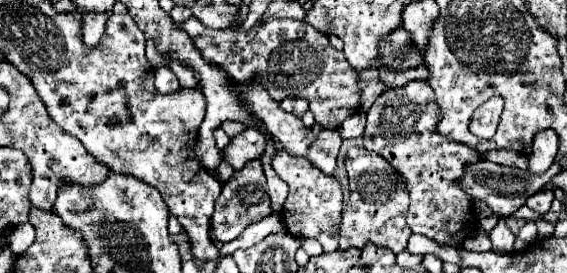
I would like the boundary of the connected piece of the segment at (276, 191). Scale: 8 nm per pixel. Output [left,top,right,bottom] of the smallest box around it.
[260,141,288,211]

